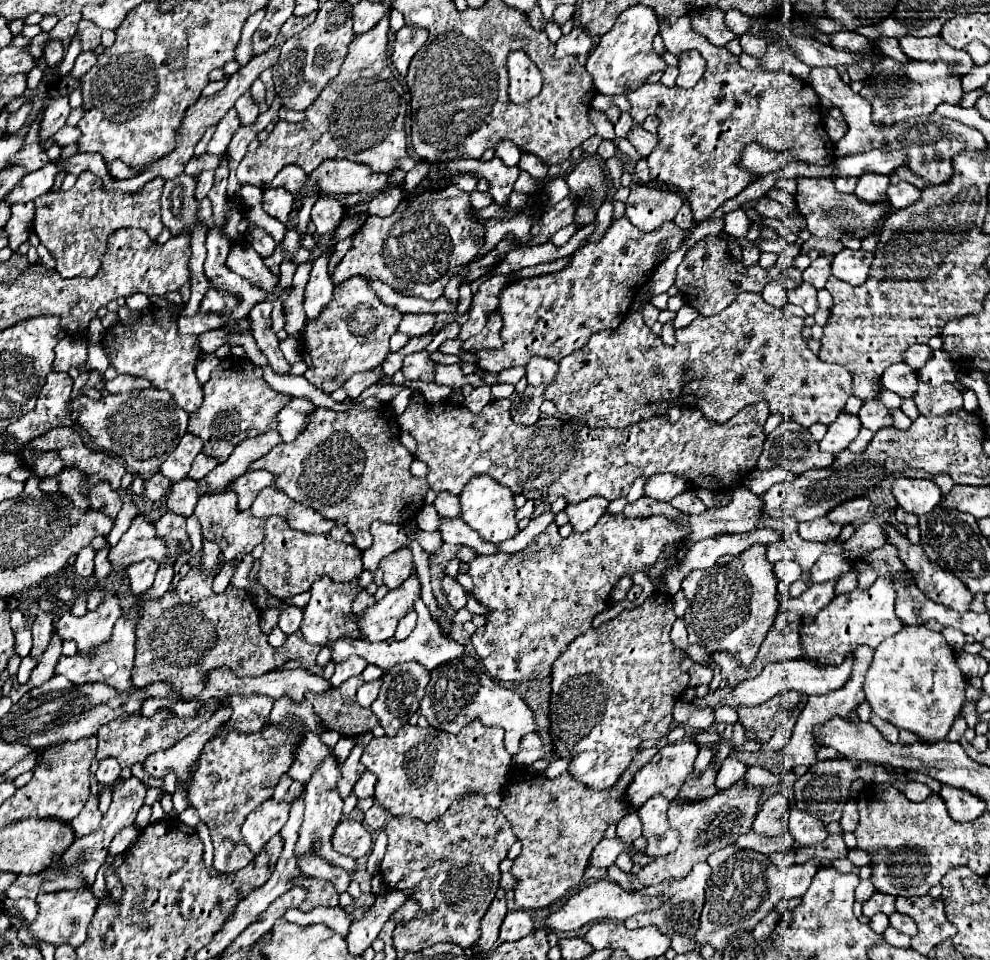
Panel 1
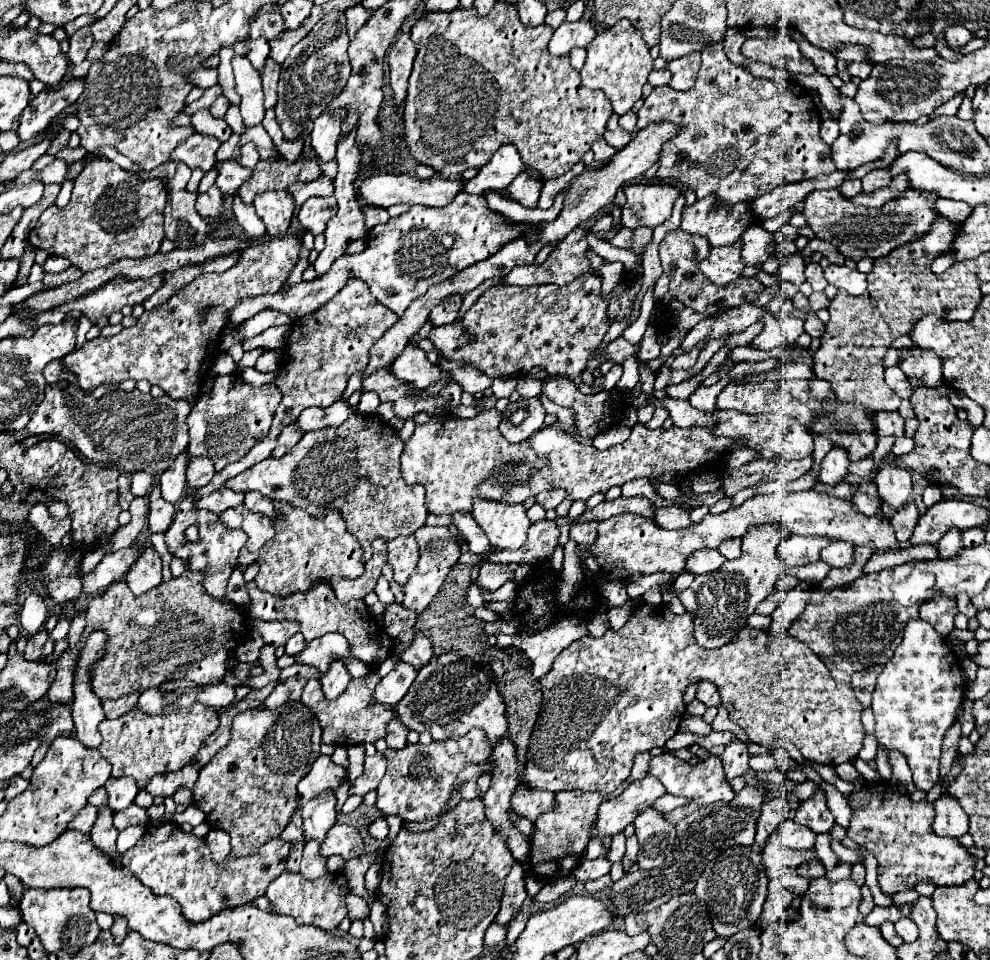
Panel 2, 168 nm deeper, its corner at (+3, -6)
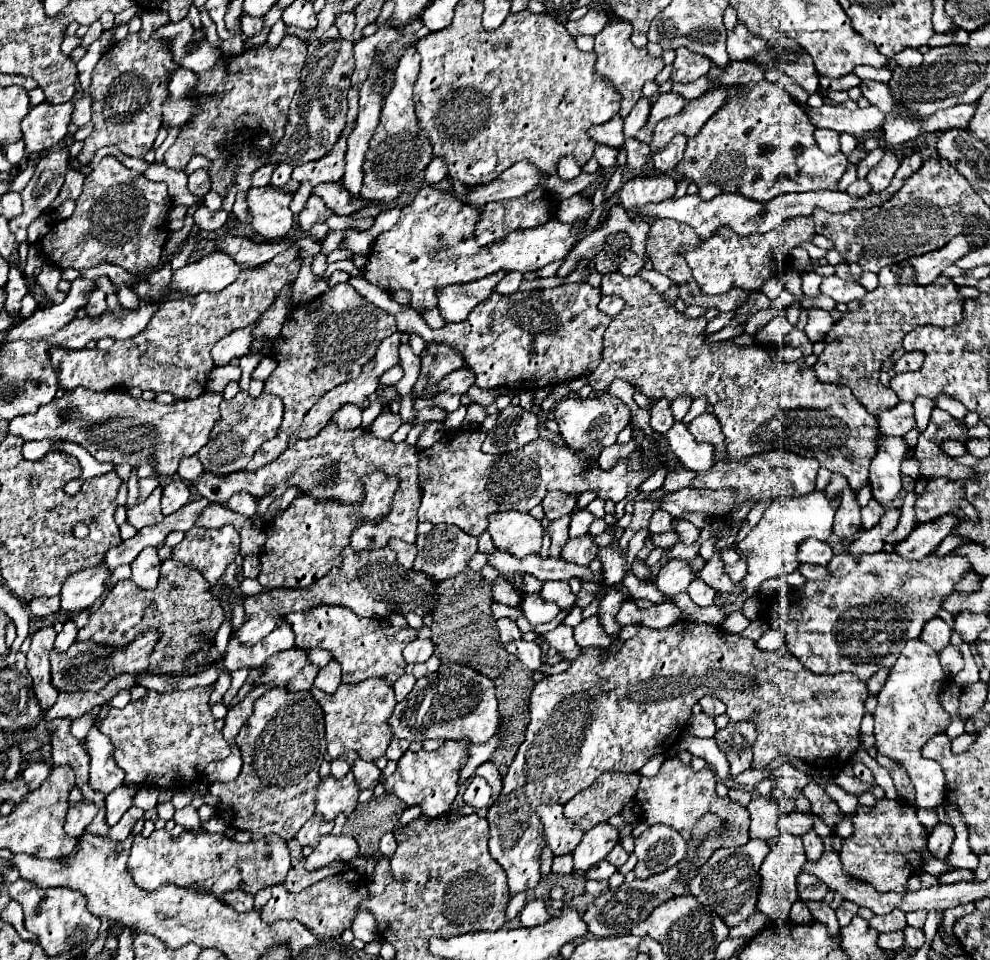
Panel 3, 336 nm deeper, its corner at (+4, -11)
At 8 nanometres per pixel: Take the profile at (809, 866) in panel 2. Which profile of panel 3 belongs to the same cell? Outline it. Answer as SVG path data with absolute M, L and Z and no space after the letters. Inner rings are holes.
M802 872L798 876L798 900L802 900L802 902L824 900L824 896L826 896L828 890L830 888L822 880L818 880L816 876L812 876L812 874Z

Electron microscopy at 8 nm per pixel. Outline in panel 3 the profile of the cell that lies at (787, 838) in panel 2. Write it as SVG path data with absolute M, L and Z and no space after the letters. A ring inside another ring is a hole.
M780 832L776 838L770 840L770 854L766 856L762 868L760 868L760 894L756 908L764 912L774 922L786 922L790 920L790 908L798 900L796 894L796 876L802 872L802 866L806 864L806 854L802 854L802 840L798 836L792 836L790 832Z

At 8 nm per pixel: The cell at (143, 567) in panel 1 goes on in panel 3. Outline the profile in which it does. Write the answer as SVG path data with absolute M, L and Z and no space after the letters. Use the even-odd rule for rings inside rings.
M146 548L138 554L138 558L132 562L132 580L142 586L144 590L152 590L158 584L160 576L160 560L158 560L158 548Z

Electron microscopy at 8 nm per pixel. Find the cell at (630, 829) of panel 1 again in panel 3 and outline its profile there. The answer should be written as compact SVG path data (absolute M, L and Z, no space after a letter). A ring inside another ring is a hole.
M616 844L614 850L606 856L606 860L610 860L614 866L622 866L622 864L628 860L628 852L626 852L620 844Z

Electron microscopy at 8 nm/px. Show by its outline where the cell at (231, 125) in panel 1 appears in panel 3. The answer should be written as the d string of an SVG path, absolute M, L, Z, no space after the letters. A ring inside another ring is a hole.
M196 170L194 174L188 176L188 190L194 194L194 196L200 196L204 198L210 190L210 178L206 174L206 170Z

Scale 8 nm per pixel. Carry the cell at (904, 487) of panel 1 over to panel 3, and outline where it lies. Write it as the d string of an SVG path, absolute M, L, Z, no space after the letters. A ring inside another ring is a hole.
M878 434L876 440L876 456L870 462L870 488L872 496L880 504L892 502L900 488L902 488L902 478L900 478L900 464L904 460L904 454L908 452L908 444L904 438L894 438L894 436L884 436Z

